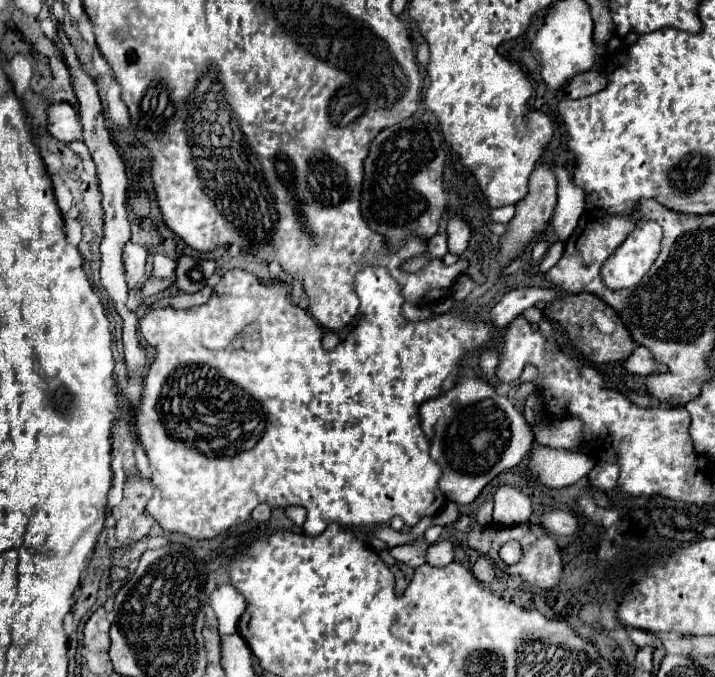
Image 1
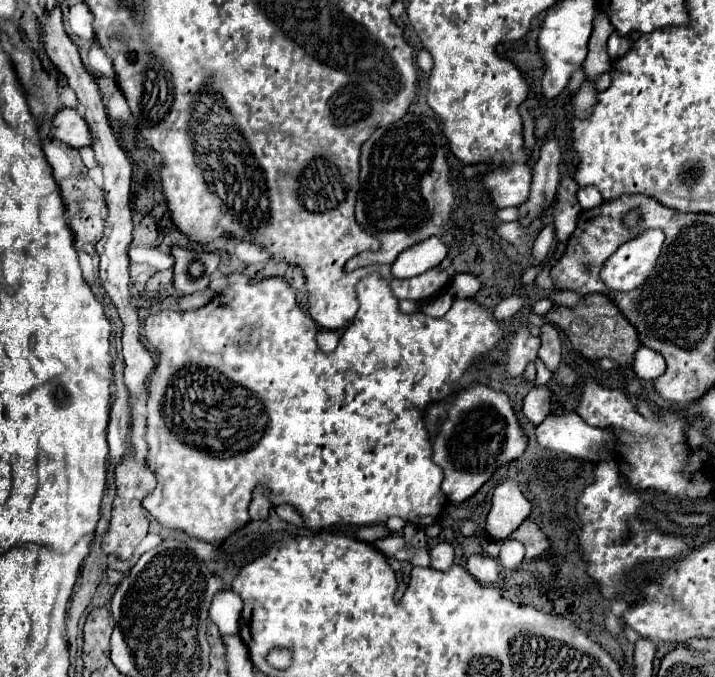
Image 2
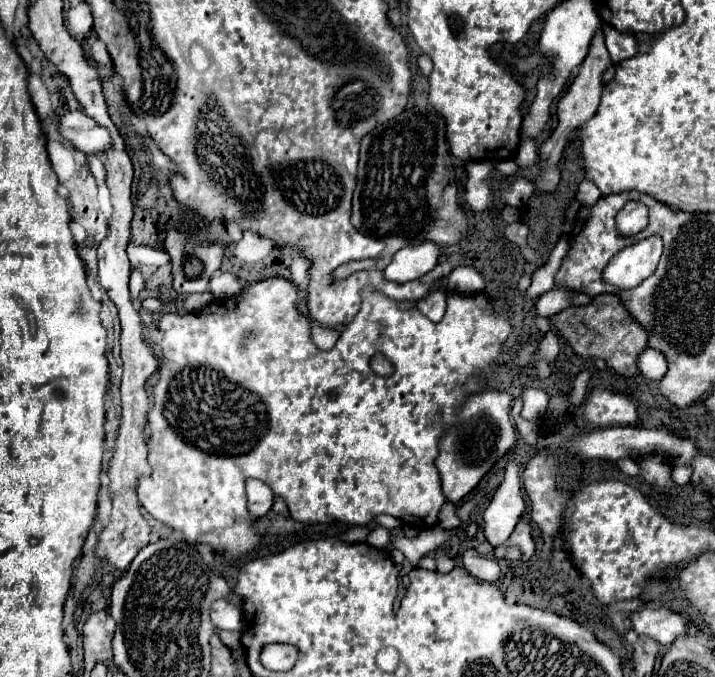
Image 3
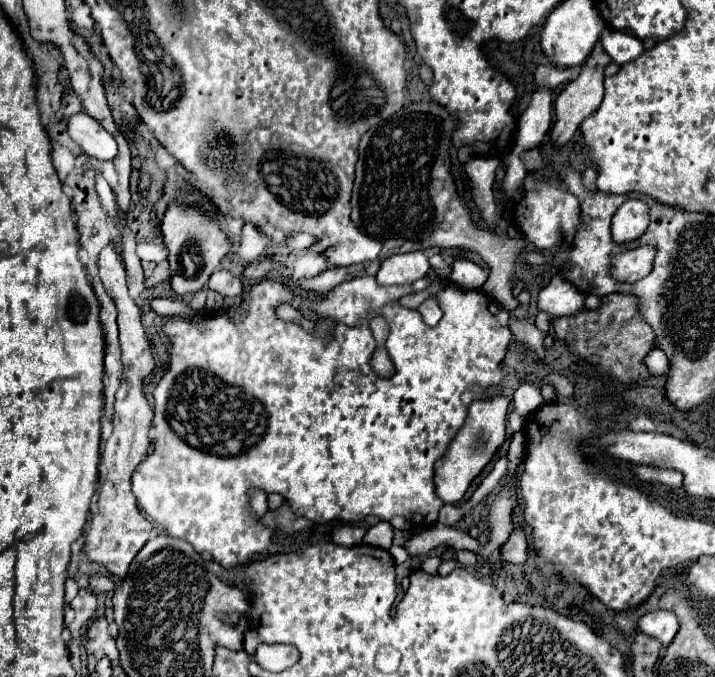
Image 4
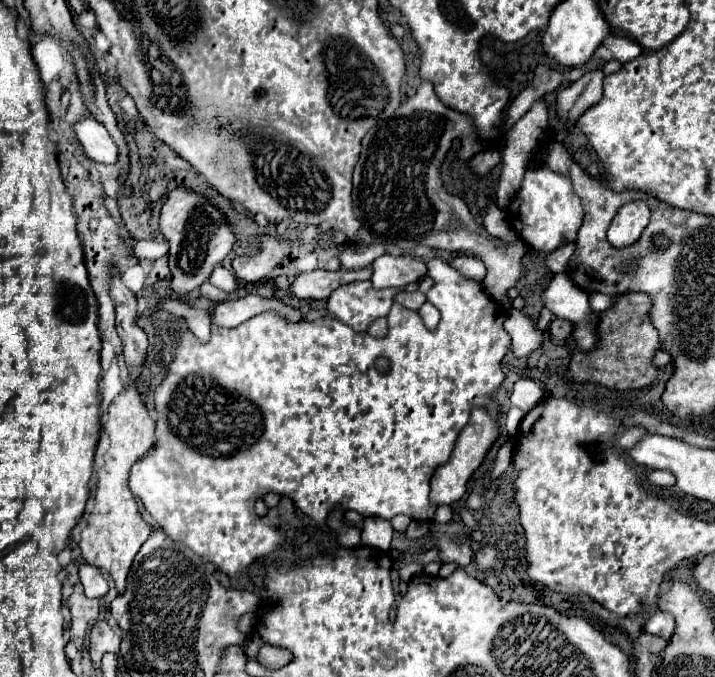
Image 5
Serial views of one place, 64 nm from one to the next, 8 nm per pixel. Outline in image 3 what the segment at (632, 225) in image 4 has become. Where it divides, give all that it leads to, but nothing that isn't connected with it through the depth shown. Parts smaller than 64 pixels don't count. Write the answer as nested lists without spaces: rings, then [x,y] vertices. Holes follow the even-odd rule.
[[[640,202],[626,204],[616,216],[616,226],[624,236],[632,236],[644,230],[644,224],[648,224],[648,210]]]

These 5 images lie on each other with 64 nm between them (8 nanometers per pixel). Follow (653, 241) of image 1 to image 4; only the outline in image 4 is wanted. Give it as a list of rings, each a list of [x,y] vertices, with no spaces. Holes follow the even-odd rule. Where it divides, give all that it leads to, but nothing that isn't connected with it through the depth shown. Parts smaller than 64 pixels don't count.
[[[644,244],[634,250],[626,250],[618,254],[610,264],[610,274],[616,276],[618,282],[638,282],[640,278],[652,272],[652,264],[656,258],[656,246]]]

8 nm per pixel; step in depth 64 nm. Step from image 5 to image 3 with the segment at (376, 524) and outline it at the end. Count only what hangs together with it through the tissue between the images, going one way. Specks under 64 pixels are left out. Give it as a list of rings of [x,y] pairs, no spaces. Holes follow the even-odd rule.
[[[378,526],[378,528],[374,528],[374,530],[370,532],[370,536],[368,536],[366,542],[370,542],[372,546],[378,546],[378,548],[384,548],[384,546],[388,544],[388,540],[390,540],[390,532],[388,532],[386,528]]]

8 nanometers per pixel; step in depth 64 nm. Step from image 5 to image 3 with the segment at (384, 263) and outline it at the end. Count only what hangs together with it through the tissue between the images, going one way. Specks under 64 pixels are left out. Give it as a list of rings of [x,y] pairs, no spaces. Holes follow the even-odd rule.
[[[426,240],[424,244],[406,246],[394,254],[392,262],[384,270],[384,276],[394,282],[410,282],[422,278],[438,264],[440,254],[440,246],[432,240]]]

